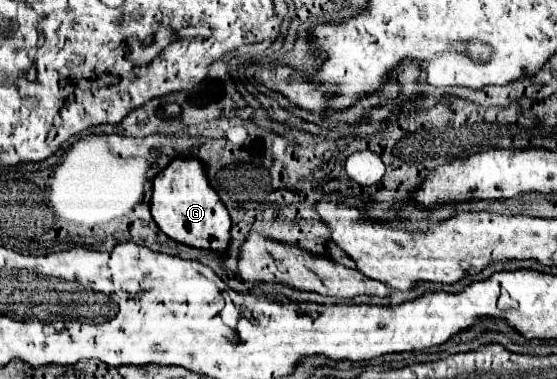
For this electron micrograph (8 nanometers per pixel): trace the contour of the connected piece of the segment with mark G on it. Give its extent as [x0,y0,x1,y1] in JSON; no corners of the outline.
[150,158,232,256]

